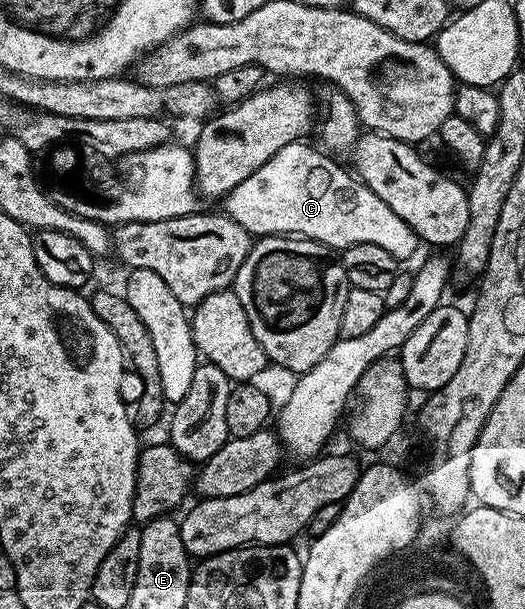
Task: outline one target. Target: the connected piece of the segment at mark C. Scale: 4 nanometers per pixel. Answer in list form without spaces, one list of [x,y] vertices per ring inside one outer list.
[[[298,140],[282,147],[282,151],[278,151],[269,161],[262,163],[262,167],[258,167],[258,171],[254,171],[250,179],[242,179],[238,187],[231,189],[222,201],[222,209],[226,216],[237,221],[247,233],[257,238],[273,235],[307,237],[309,241],[327,245],[333,251],[343,251],[351,245],[374,243],[374,247],[390,251],[390,255],[401,263],[407,262],[407,257],[414,256],[416,245],[418,246],[415,231],[402,218],[394,215],[394,211],[390,211],[390,207],[386,207],[386,203],[382,203],[382,199],[378,199],[378,195],[374,195],[374,191],[370,191],[370,187],[366,187],[359,177],[347,168],[344,170],[336,162],[339,160],[333,159],[315,144],[304,144],[308,143]]]

